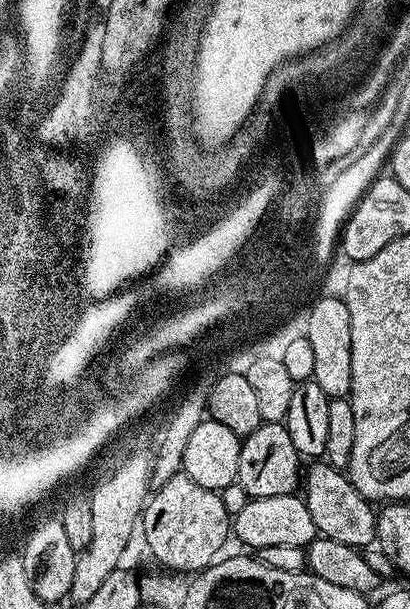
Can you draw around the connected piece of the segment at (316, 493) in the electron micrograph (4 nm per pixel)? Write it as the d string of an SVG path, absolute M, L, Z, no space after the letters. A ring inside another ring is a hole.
M323 459L312 463L315 464L310 468L308 466L303 475L303 498L314 518L318 534L358 549L372 546L377 536L376 510L372 502L362 497L340 468L331 466Z

